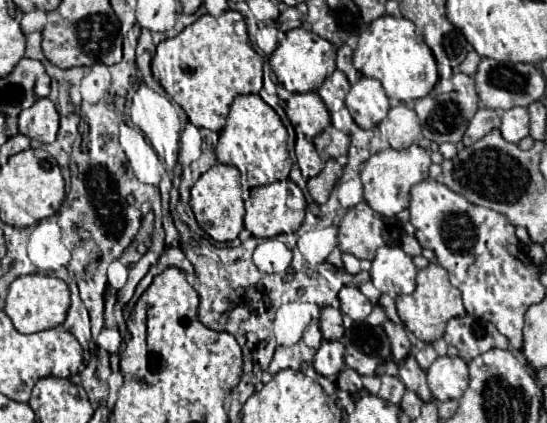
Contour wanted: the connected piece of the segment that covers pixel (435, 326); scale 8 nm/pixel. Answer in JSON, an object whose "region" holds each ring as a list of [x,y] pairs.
{"region":[[[428,264],[426,268],[422,268],[416,276],[416,290],[408,296],[396,296],[396,308],[400,314],[400,320],[404,322],[404,326],[416,334],[416,338],[420,338],[426,344],[436,342],[438,338],[442,338],[446,322],[458,314],[466,314],[464,304],[462,304],[462,294],[458,288],[454,288],[448,282],[448,274],[440,264]]]}

